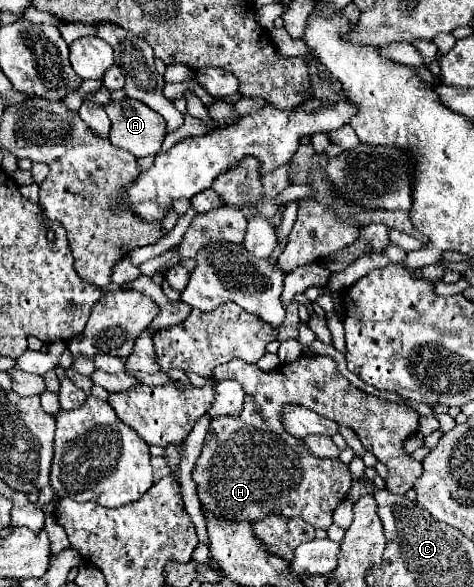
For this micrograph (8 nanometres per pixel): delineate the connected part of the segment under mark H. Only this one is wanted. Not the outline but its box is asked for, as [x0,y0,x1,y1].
[192,355,422,529]

